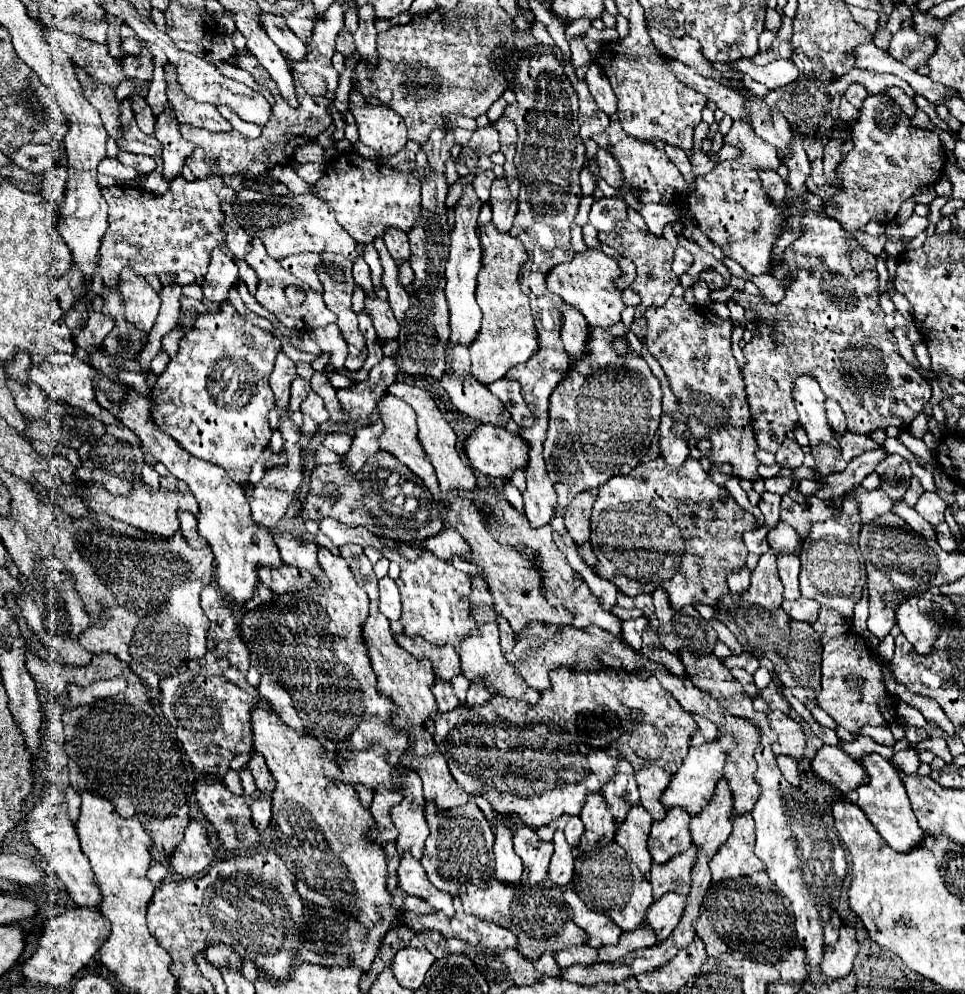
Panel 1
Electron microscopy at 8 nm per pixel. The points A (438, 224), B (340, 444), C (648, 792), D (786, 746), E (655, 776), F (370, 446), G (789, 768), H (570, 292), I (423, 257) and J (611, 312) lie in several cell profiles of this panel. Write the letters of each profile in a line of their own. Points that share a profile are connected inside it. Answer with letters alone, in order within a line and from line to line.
A I
B
C E
D
F
G
H J

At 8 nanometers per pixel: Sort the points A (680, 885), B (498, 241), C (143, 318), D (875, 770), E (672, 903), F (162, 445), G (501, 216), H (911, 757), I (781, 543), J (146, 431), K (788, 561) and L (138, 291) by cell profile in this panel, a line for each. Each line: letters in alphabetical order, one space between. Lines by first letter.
A
B
C L
D
E
F J
G
H
I
K

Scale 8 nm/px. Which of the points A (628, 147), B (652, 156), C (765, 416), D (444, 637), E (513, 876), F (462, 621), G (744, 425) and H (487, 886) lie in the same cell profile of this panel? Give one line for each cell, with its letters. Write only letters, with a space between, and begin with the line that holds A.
A B
C
D F
E
G
H

